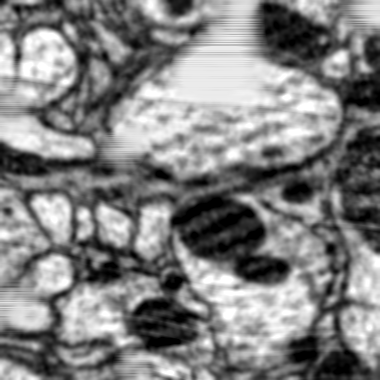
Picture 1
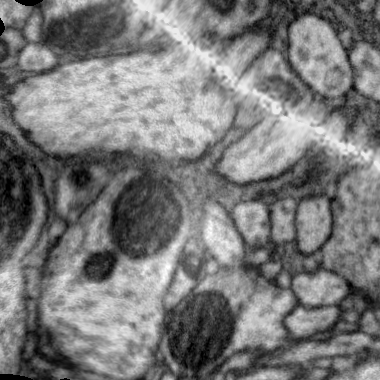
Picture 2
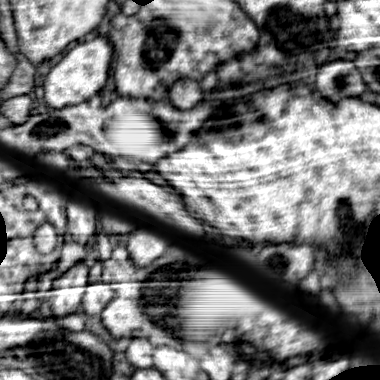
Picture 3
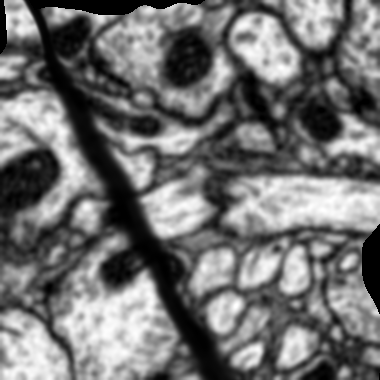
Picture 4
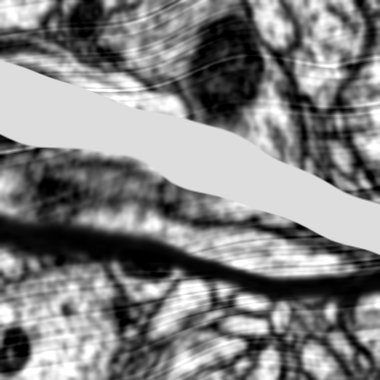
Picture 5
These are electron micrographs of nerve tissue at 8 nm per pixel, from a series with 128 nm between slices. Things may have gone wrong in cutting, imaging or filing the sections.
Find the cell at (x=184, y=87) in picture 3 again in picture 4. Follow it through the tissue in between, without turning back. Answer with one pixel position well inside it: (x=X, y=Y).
(x=145, y=100)

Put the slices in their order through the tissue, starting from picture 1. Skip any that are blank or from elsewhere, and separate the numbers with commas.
1, 2, 3, 4, 5

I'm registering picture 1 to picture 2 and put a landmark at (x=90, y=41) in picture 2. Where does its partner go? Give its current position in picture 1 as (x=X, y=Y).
(x=294, y=44)

